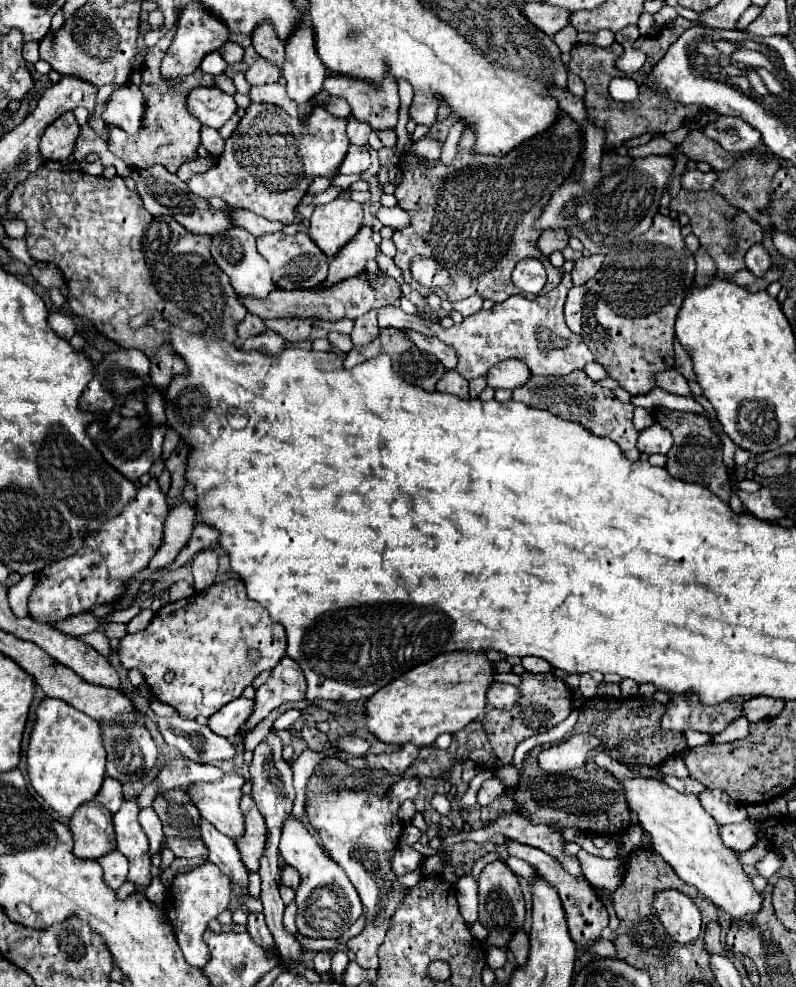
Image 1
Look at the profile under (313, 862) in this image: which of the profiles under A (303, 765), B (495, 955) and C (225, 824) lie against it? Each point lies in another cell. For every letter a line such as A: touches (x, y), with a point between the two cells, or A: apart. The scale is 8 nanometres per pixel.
A: touches (296, 819)
B: apart
C: apart

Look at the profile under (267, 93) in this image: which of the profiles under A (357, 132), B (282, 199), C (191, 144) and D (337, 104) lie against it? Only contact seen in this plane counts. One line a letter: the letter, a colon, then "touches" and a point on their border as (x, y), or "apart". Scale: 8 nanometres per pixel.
A: apart
B: touches (276, 105)
C: apart
D: apart

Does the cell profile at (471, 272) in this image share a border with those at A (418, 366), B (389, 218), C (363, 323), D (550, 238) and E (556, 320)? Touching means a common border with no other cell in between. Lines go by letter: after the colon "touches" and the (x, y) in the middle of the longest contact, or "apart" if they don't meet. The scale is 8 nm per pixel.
A: apart
B: touches (407, 214)
C: apart
D: touches (540, 248)
E: touches (556, 286)

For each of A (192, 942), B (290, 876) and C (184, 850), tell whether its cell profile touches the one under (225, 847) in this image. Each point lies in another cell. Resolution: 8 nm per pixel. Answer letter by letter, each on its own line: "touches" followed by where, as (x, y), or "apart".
A: touches (221, 871)
B: apart
C: touches (204, 845)

